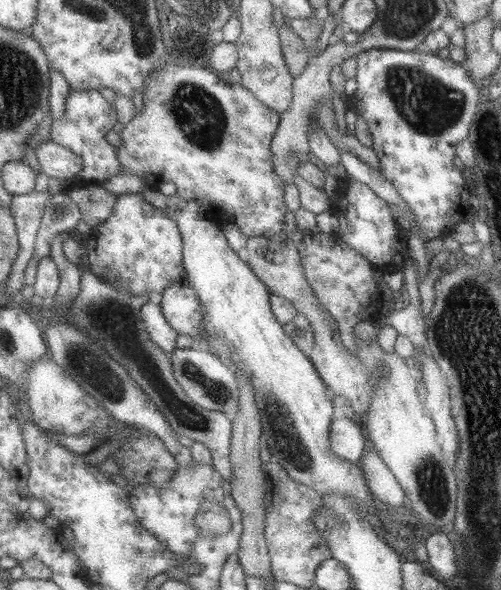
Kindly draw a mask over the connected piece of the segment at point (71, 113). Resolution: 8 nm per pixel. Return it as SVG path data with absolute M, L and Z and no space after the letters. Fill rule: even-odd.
M98 89L70 90L65 115L61 119L53 119L50 126L50 140L68 147L75 155L81 156L84 170L79 178L91 181L107 181L120 173L119 149L114 147L106 135L112 127L119 123L117 108L112 107L108 99L102 97Z

